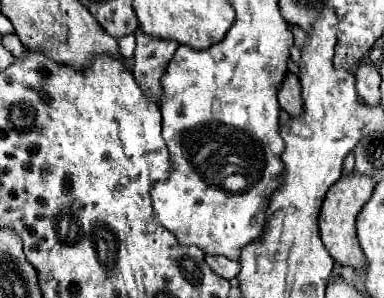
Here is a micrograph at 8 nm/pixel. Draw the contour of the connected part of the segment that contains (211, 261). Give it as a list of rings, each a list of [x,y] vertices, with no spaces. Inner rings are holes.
[[[207,256],[205,260],[207,260],[207,264],[211,266],[211,270],[215,274],[219,274],[219,276],[223,276],[227,280],[235,278],[239,274],[239,268],[241,268],[239,262],[233,262],[233,260],[225,258],[225,256]]]

